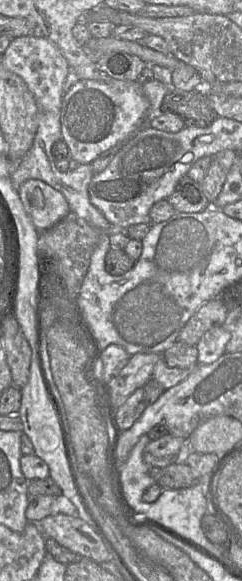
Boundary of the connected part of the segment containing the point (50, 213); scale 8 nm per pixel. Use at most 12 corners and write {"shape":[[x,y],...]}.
{"shape":[[26,180],[18,193],[39,232],[70,212],[64,195]]}

